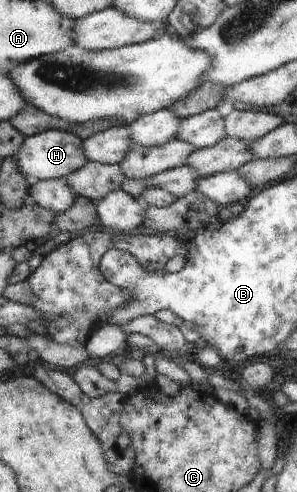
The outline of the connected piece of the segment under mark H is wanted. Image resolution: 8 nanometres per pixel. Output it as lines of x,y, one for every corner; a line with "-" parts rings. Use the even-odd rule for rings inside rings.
51,130
39,135
27,136
21,153
16,155
19,161
19,169
27,177
37,177
39,180
62,179
77,173
79,169
85,169
89,165
90,158
84,145
84,139
77,134
61,130

